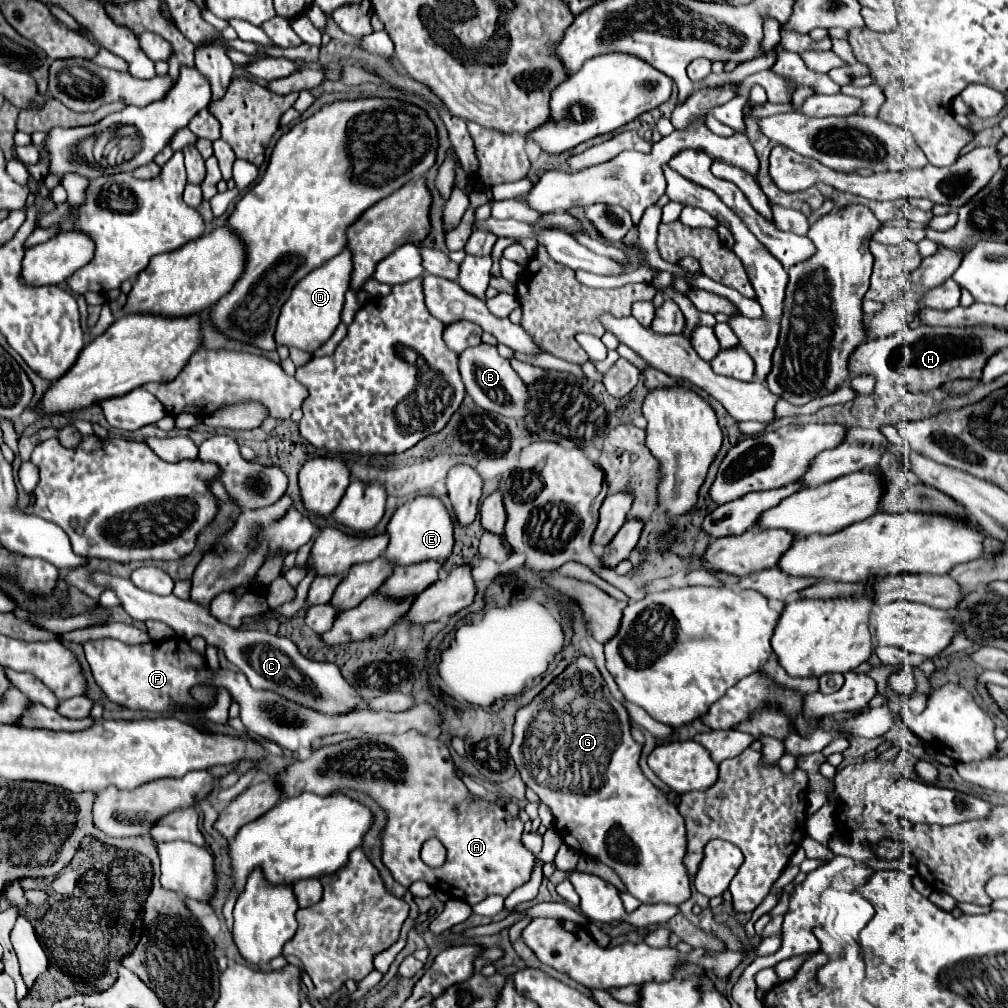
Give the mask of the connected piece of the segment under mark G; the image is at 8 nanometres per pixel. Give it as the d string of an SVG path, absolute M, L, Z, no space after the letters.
M588 656L576 658L530 704L518 710L510 746L522 782L552 810L554 828L570 848L594 856L616 870L628 892L640 902L668 902L678 906L690 898L690 880L682 864L686 828L678 808L668 800L668 794L644 776L640 752L642 746L636 744L630 734L630 716L626 708L612 698L600 670Z

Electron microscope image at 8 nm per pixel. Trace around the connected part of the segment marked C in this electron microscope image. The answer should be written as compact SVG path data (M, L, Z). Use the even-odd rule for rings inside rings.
M92 572L88 580L96 586L112 590L120 606L134 618L134 620L160 620L168 624L176 636L184 636L184 640L190 640L194 636L202 636L208 644L214 644L216 648L224 650L226 658L246 674L250 684L254 688L268 688L274 692L280 692L280 696L288 696L288 700L296 700L308 708L318 708L324 714L340 714L346 710L352 710L360 706L360 700L356 698L356 692L352 692L352 686L340 676L340 668L336 664L328 662L312 662L304 658L296 644L288 638L282 636L272 636L264 630L254 630L254 628L230 628L228 624L218 622L214 616L210 616L208 608L202 608L190 600L180 600L174 594L170 596L156 596L152 592L144 592L138 586L134 586L130 580L106 574L106 572Z

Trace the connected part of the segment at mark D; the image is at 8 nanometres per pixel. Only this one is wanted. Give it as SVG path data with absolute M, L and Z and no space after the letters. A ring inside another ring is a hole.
M344 250L338 256L330 258L326 264L322 264L320 268L312 270L308 276L304 276L280 310L276 326L276 344L288 348L294 346L308 354L318 350L332 336L334 328L340 324L344 294L350 286L350 272L352 272L350 252Z

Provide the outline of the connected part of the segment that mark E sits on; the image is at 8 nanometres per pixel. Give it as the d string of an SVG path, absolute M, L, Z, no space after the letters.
M418 496L412 502L400 506L386 526L386 534L390 536L388 548L384 550L384 558L394 566L420 564L434 560L444 564L452 554L454 536L452 536L452 518L444 504L434 496Z

